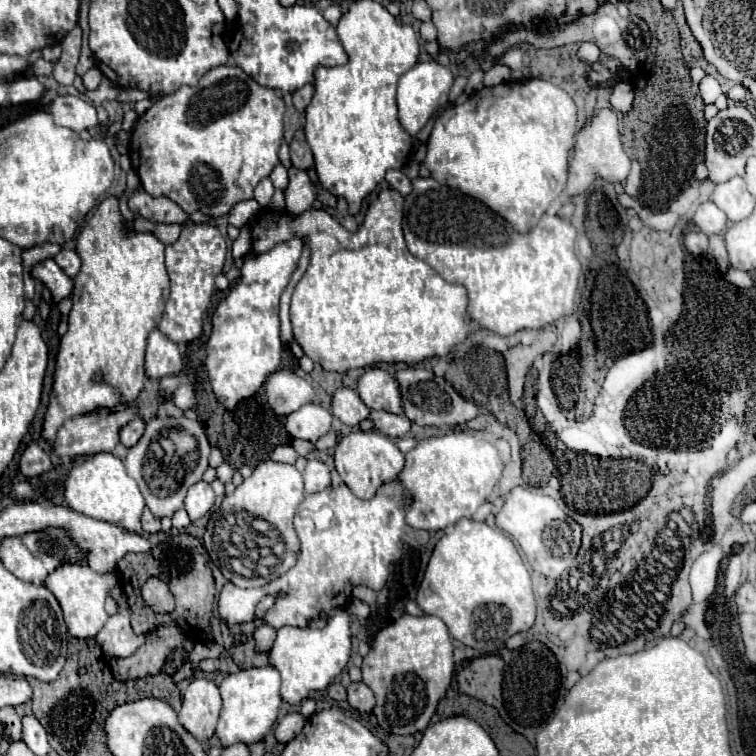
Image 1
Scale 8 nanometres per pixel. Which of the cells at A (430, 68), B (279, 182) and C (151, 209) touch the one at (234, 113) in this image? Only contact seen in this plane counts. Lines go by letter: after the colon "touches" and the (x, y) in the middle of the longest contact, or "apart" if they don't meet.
A: apart
B: touches (273, 169)
C: touches (167, 197)

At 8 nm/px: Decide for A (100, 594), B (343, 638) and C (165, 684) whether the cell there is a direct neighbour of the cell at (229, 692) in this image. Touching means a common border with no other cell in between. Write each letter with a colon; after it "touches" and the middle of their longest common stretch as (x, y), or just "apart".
A: apart
B: touches (280, 681)
C: apart

